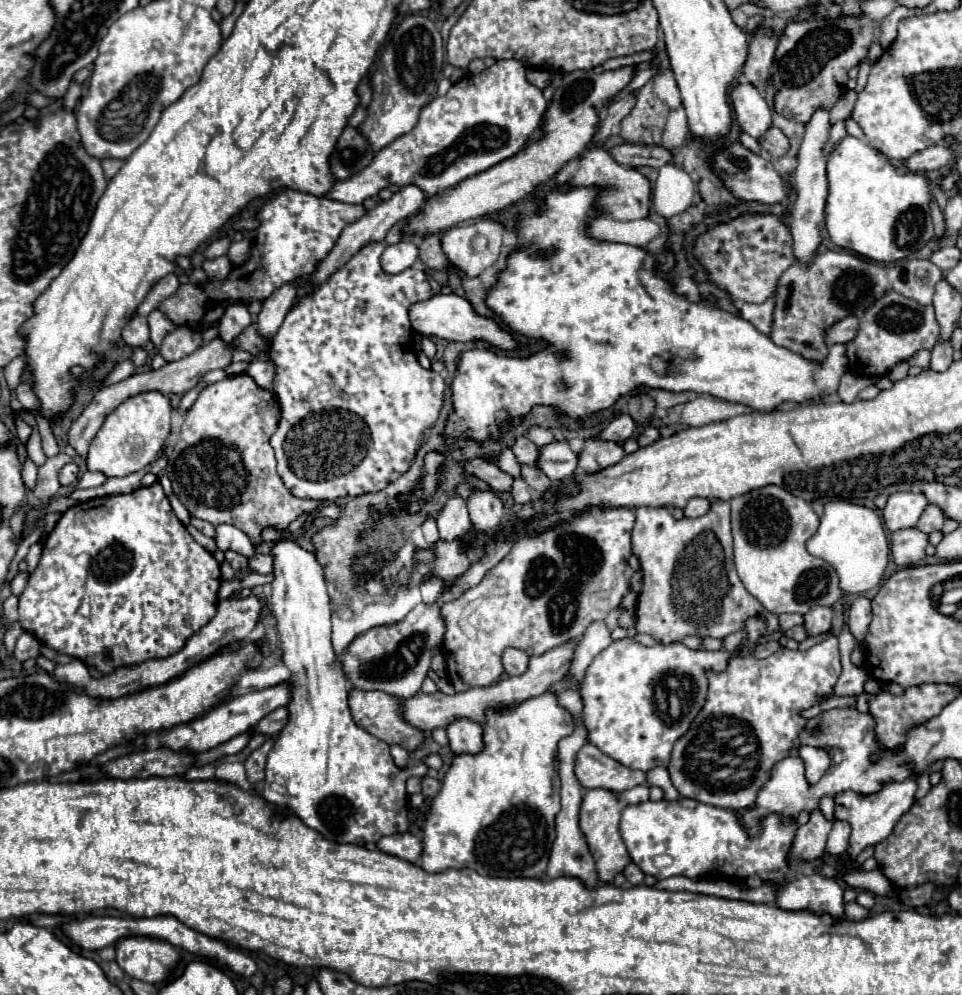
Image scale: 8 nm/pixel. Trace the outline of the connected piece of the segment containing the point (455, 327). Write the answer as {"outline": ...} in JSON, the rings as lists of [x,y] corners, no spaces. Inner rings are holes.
{"outline":[[[432,295],[426,301],[418,301],[414,305],[410,305],[408,309],[410,315],[410,323],[414,327],[414,331],[426,335],[426,337],[442,337],[446,341],[472,341],[472,339],[484,339],[488,343],[492,343],[494,347],[500,349],[514,349],[518,343],[514,339],[512,333],[500,329],[492,319],[480,317],[472,305],[458,295]]]}

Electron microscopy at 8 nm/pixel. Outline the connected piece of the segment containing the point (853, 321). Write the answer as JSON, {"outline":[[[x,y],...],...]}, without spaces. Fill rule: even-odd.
{"outline":[[[846,317],[842,321],[838,321],[838,325],[832,325],[828,331],[826,331],[826,341],[832,343],[848,343],[856,337],[860,329],[860,319],[858,317]]]}

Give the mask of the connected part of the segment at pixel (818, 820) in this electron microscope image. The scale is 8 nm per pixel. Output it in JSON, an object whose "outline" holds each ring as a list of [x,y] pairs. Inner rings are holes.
{"outline":[[[814,809],[810,813],[808,823],[798,827],[790,855],[792,857],[800,855],[800,859],[806,859],[806,861],[822,857],[824,849],[826,849],[826,839],[828,839],[830,829],[832,829],[832,821],[828,821],[820,813],[820,809]]]}

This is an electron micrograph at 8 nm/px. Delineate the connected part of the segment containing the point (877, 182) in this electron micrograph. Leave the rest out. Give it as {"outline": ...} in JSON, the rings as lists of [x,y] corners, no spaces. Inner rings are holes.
{"outline":[[[842,139],[828,157],[826,229],[842,249],[884,263],[910,257],[934,239],[930,201],[926,175],[892,165],[878,149],[860,139]]]}

